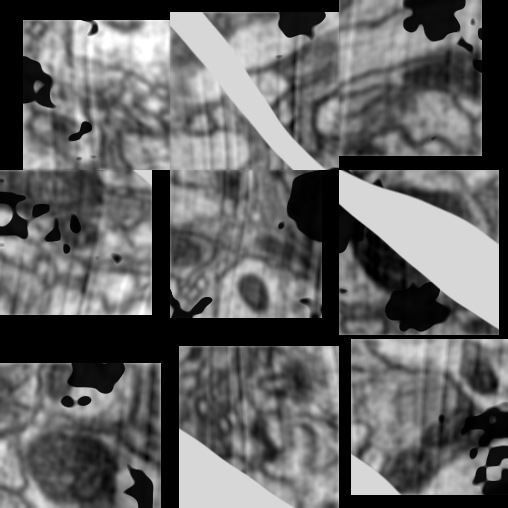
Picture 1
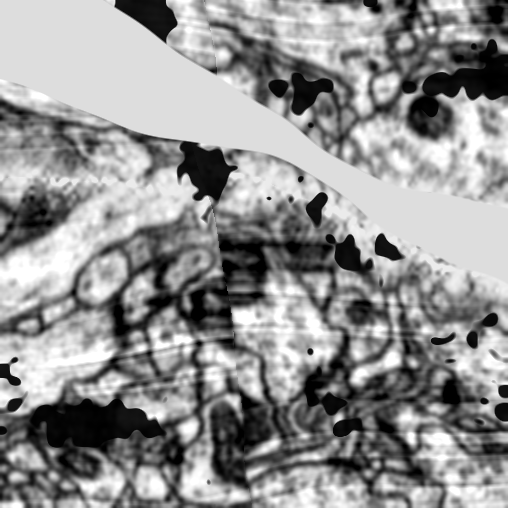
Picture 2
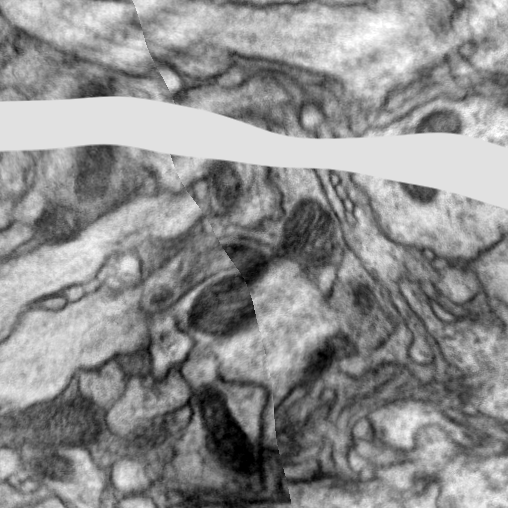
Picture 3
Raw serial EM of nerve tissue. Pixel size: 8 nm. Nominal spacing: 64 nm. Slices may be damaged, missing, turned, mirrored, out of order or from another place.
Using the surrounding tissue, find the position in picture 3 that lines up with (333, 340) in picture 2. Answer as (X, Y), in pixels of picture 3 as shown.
(339, 318)

